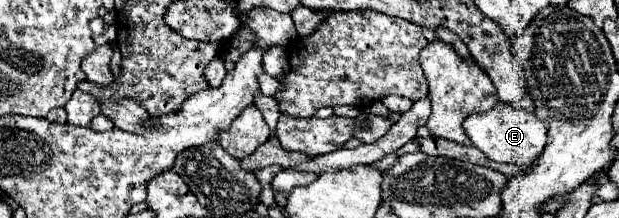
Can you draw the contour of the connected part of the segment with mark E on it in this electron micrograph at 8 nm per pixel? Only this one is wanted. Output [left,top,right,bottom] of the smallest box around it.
[463,103,547,165]

